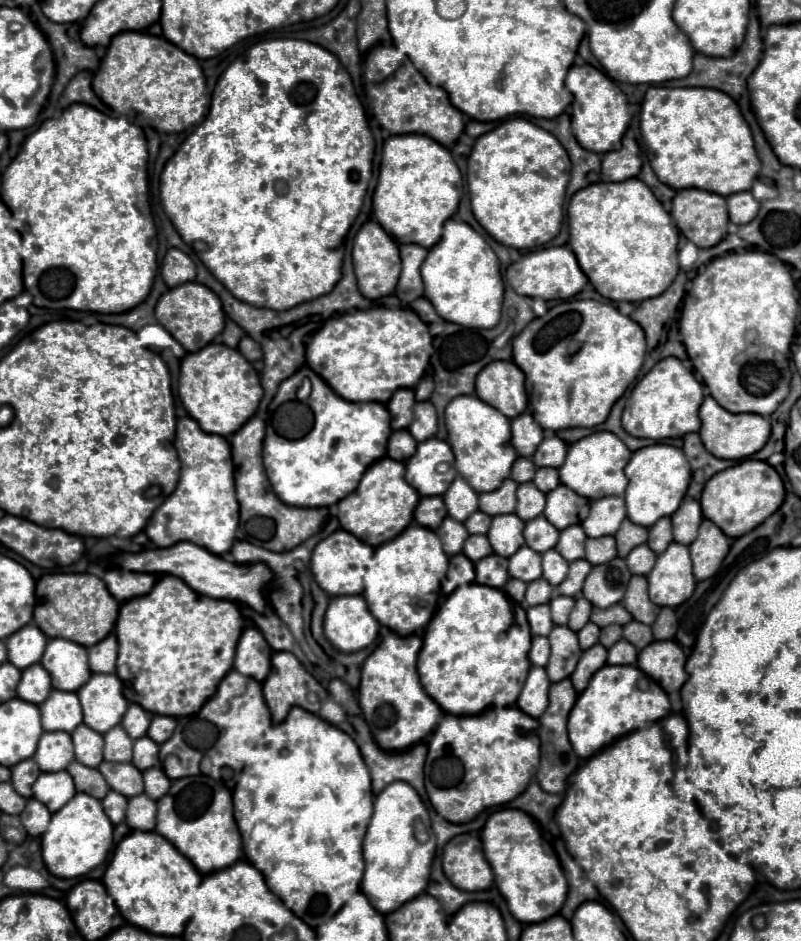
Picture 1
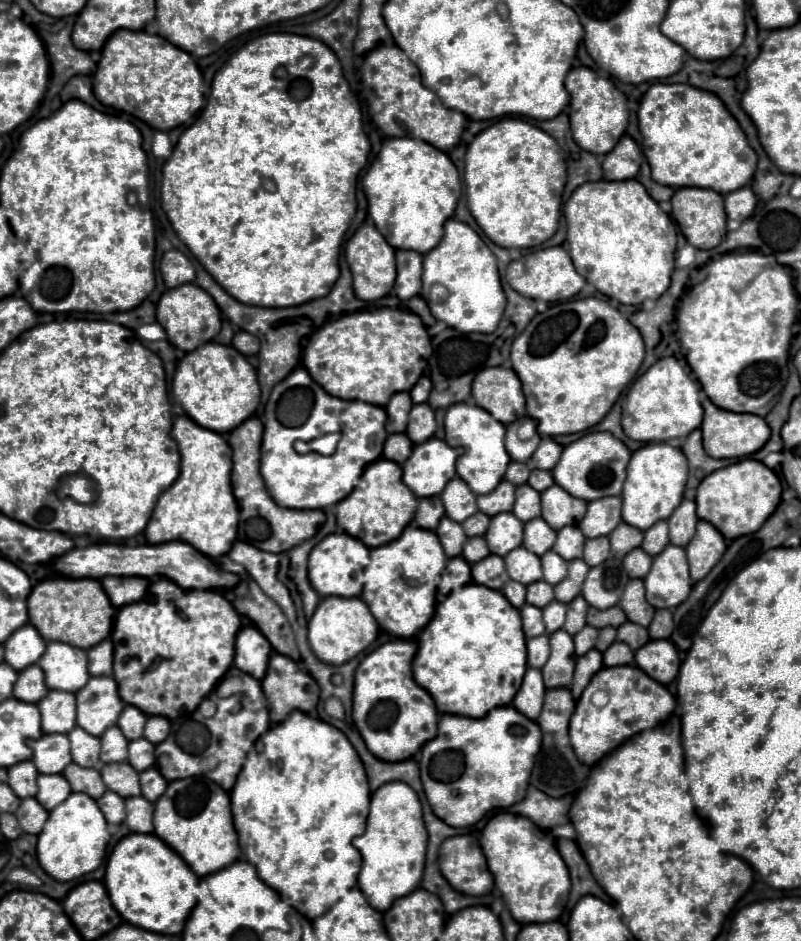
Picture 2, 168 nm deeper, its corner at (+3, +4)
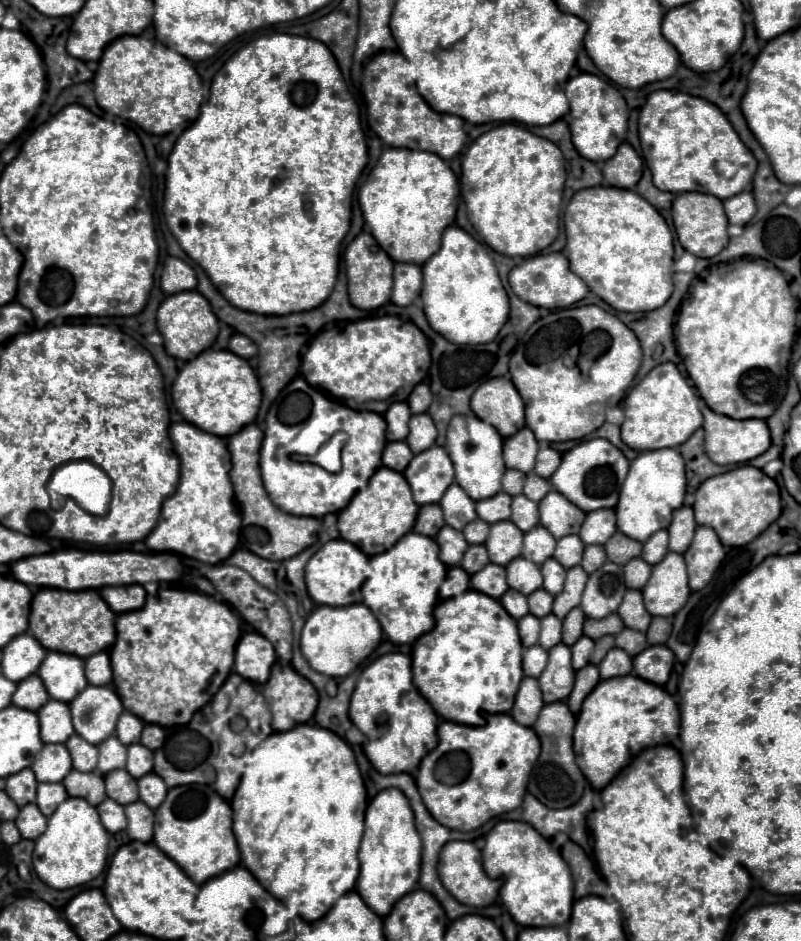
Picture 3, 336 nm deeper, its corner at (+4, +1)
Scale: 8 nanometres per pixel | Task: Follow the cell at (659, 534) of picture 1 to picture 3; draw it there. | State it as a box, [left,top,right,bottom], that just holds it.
[642,530,668,566]

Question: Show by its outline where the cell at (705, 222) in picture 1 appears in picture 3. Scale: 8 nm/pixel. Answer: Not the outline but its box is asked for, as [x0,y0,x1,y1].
[672,192,728,258]

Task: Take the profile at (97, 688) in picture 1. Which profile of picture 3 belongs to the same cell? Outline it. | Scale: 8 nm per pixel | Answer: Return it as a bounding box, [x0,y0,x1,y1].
[70,686,124,746]

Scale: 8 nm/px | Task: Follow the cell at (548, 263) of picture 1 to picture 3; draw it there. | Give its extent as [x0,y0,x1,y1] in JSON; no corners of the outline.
[508,252,588,310]

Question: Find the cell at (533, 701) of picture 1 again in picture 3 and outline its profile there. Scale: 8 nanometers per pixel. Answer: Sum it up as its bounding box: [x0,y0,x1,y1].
[510,676,544,726]

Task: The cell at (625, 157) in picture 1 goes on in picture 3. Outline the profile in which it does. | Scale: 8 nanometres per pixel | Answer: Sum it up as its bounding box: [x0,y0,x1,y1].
[602,142,642,190]

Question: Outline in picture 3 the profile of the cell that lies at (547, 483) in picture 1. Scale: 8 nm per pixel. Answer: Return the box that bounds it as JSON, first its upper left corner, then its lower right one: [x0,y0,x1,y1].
[524,472,552,502]

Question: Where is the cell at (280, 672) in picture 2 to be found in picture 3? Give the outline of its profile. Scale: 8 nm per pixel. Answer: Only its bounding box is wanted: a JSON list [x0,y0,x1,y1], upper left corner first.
[264,660,318,732]

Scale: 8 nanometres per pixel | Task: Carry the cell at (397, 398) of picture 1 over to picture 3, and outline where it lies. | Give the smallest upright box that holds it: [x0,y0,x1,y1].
[384,402,410,442]

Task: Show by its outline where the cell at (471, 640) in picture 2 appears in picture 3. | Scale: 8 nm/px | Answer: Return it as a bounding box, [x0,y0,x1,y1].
[412,590,522,726]

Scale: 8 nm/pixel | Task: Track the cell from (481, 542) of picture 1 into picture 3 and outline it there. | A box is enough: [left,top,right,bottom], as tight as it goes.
[462,546,490,574]

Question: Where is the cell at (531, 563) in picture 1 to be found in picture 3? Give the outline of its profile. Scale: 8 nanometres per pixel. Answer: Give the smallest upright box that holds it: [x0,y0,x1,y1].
[506,558,542,596]

